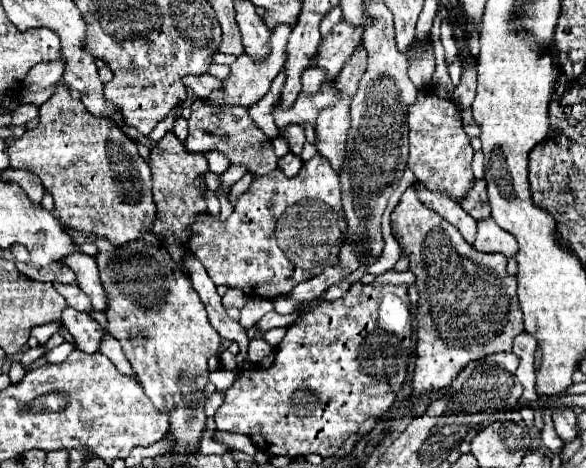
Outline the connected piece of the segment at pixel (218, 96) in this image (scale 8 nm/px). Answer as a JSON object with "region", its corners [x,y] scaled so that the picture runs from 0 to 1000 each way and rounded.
{"region":[[[474,51],[461,64],[461,115],[451,128],[433,128],[427,115],[410,115],[399,137],[392,137],[392,158],[386,171],[375,171],[379,188],[365,192],[355,209],[358,222],[406,222],[406,226],[430,226],[437,214],[444,214],[457,192],[471,158],[481,150],[488,132],[488,94],[495,77],[498,56],[495,51]]]}

